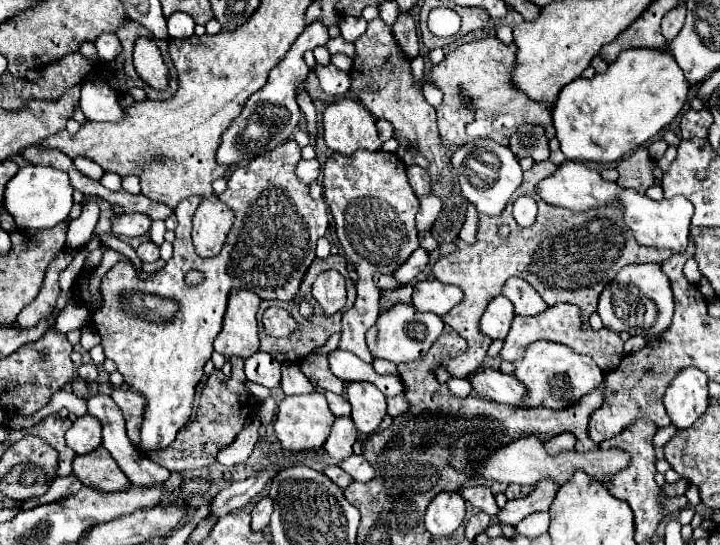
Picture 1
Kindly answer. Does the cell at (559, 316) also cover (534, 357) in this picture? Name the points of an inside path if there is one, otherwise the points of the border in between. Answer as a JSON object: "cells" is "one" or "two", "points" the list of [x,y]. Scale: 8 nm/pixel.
{"cells":"two","points":[[514,363],[524,356],[525,348],[530,343],[535,343],[539,340],[552,340],[553,342],[563,343],[576,353],[589,355],[596,362]]}

